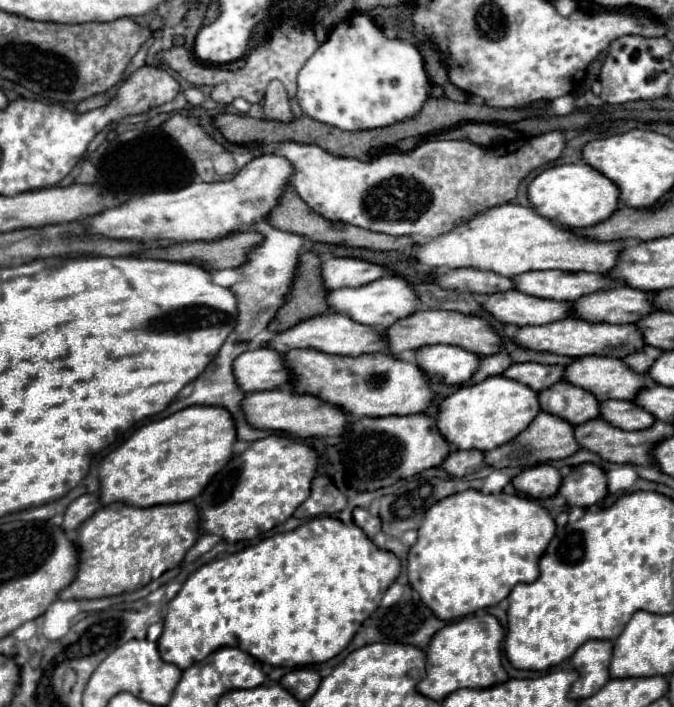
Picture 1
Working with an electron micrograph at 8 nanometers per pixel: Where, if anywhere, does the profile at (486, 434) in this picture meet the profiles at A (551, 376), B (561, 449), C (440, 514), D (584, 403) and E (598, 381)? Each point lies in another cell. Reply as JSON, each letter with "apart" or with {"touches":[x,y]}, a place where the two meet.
{"A":{"touches":[519,382]},"B":{"touches":[515,436]},"C":"apart","D":{"touches":[538,402]},"E":"apart"}

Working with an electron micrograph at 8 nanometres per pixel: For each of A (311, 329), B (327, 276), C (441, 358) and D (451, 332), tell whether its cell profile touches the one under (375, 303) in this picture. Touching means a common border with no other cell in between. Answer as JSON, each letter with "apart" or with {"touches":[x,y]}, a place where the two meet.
{"A":{"touches":[354,320]},"B":{"touches":[357,286]},"C":"apart","D":{"touches":[400,318]}}

